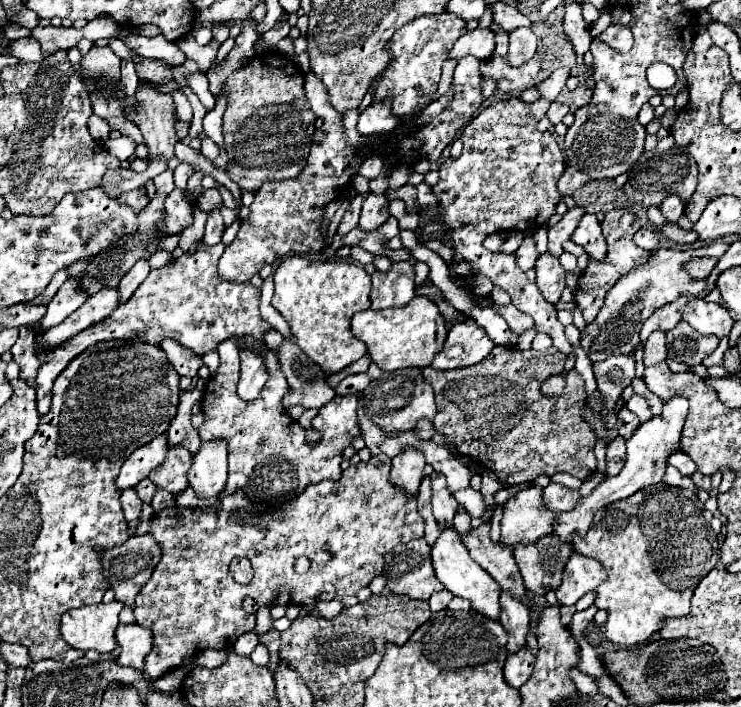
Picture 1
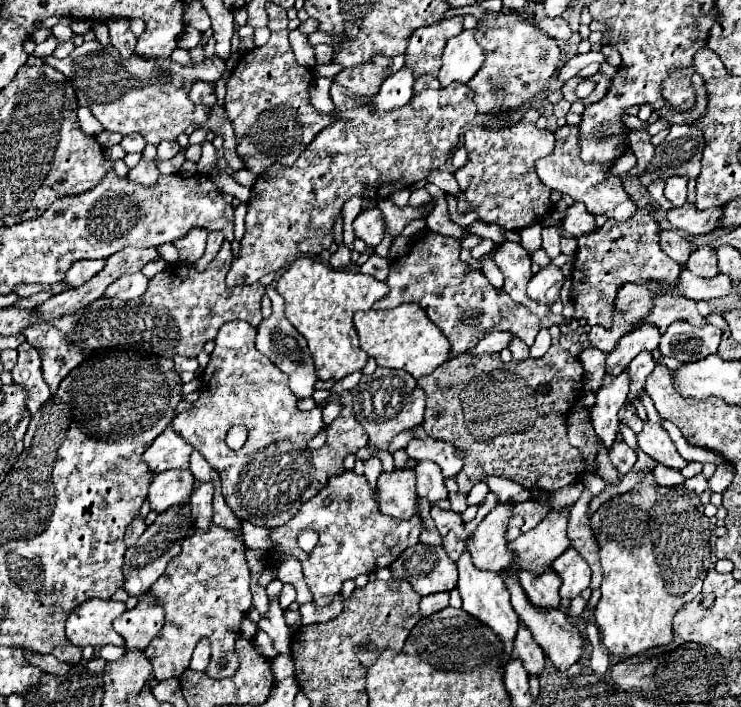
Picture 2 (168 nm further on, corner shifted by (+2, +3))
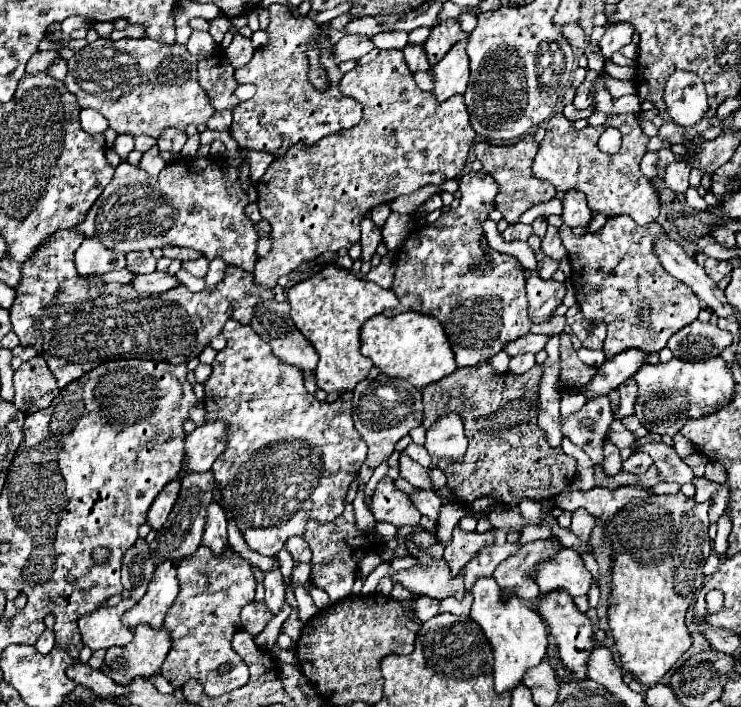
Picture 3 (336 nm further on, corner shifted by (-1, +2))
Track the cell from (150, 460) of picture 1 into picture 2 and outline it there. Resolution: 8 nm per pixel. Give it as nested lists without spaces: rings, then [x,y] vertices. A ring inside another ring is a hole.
[[[171,426],[165,428],[153,444],[143,452],[141,460],[149,464],[149,470],[153,474],[173,470],[173,468],[189,468],[189,454],[191,444],[187,444]]]

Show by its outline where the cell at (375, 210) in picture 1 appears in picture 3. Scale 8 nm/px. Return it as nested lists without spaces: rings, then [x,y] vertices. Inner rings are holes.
[[[368,217],[362,219],[362,239],[360,239],[360,247],[362,247],[362,259],[370,261],[372,255],[376,253],[376,247],[382,243],[382,231],[380,227],[376,227]]]

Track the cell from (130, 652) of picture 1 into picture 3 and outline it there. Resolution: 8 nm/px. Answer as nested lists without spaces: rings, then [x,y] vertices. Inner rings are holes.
[[[164,561],[156,567],[154,577],[148,585],[146,595],[134,605],[134,609],[124,613],[124,623],[130,625],[132,629],[140,623],[148,623],[152,627],[160,627],[164,623],[164,617],[170,609],[170,605],[174,603],[176,595],[178,595],[178,563],[180,561]]]

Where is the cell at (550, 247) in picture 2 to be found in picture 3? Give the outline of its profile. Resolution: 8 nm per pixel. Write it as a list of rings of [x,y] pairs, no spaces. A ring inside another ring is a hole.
[[[552,225],[548,227],[548,231],[546,231],[544,239],[542,239],[542,251],[544,251],[544,255],[548,255],[548,257],[552,257],[556,261],[566,259],[566,249],[562,245],[562,239],[558,235],[558,229],[552,227]]]

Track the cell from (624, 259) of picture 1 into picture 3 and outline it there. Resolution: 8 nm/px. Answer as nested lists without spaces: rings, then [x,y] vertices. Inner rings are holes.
[[[610,217],[600,231],[582,237],[574,235],[568,225],[560,227],[560,237],[572,263],[572,285],[578,305],[586,319],[600,317],[608,325],[606,359],[626,349],[658,353],[678,329],[698,319],[700,299],[688,285],[666,273],[652,253],[654,239],[660,233],[664,231],[658,223],[642,227],[630,217]]]

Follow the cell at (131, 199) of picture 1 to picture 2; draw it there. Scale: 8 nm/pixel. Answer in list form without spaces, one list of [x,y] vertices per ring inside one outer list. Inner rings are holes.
[[[143,160],[131,168],[127,180],[133,180],[135,184],[145,184],[145,186],[153,186],[157,184],[157,178],[159,178],[159,170],[157,170],[157,164],[153,160]]]

